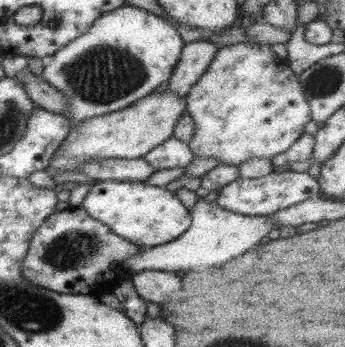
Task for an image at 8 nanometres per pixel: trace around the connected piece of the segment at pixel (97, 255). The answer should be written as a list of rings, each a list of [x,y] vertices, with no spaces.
[[[84,207],[54,211],[30,239],[28,252],[22,259],[22,276],[34,286],[42,286],[60,294],[95,294],[100,287],[112,290],[116,277],[126,273],[122,268],[124,259],[140,253],[142,248],[92,218]]]

